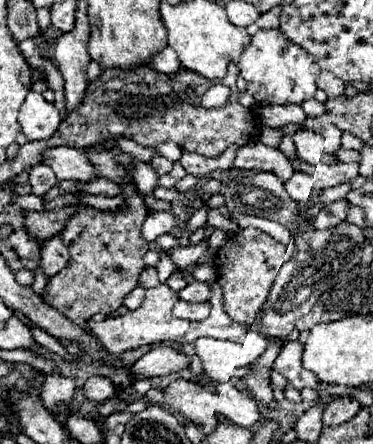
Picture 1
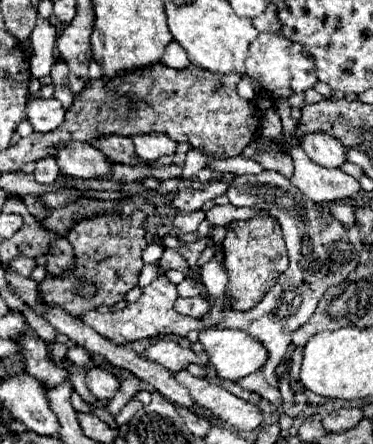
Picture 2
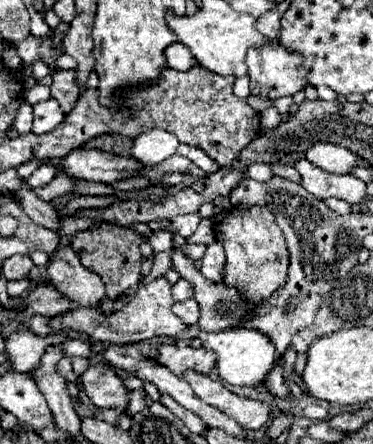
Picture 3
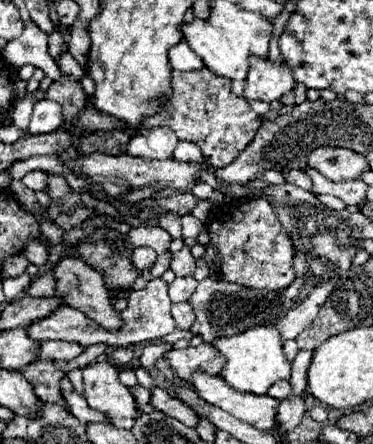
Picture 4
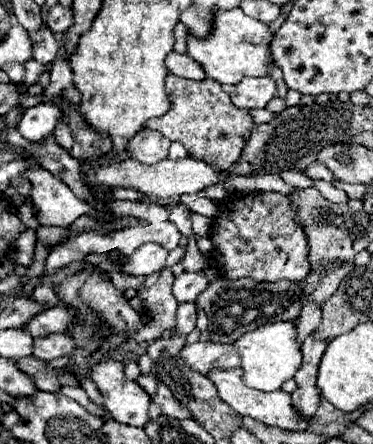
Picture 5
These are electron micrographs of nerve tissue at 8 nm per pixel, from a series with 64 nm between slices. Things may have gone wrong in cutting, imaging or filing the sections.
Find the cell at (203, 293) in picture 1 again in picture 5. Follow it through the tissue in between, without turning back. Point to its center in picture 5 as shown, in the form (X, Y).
(188, 286)

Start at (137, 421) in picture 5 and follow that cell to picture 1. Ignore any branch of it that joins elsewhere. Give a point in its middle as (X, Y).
(100, 389)

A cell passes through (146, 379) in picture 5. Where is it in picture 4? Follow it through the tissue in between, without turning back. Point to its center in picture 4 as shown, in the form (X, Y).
(142, 397)

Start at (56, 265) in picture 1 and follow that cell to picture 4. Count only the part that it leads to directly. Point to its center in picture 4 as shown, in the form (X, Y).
(80, 286)

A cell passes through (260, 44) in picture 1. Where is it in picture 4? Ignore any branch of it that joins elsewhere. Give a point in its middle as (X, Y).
(268, 81)

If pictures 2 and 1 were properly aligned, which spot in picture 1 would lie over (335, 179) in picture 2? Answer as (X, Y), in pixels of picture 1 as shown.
(338, 171)

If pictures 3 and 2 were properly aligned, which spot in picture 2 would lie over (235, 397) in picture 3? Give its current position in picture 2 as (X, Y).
(235, 397)

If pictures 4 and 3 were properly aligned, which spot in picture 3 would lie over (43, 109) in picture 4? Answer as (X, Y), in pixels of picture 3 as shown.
(43, 109)

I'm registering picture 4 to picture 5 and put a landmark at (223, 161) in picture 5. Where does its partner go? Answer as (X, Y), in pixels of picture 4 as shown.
(231, 157)

